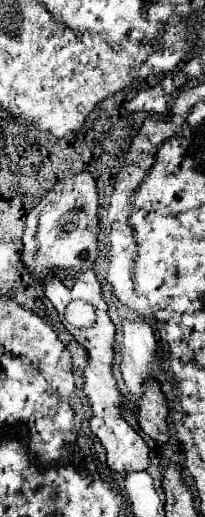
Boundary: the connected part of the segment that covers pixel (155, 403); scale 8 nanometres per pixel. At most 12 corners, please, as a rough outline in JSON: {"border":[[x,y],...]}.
{"border":[[158,382],[136,402],[142,432],[158,444],[170,440],[168,402]]}

